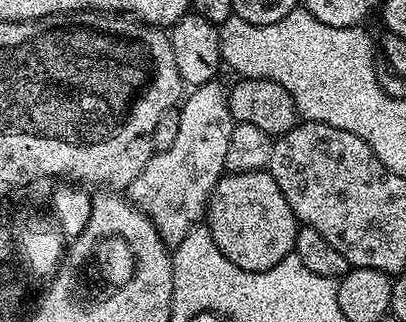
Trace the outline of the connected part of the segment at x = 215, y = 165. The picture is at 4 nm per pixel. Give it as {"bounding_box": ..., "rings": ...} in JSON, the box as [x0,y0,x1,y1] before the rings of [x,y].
{"bounding_box":[128,80,235,248],"rings":[[[215,80],[195,86],[185,95],[178,110],[180,132],[172,148],[157,151],[128,187],[129,202],[152,220],[156,232],[170,248],[178,246],[190,229],[203,221],[210,194],[226,170],[228,140],[232,140],[235,121],[228,108],[227,87],[220,83]]]}

